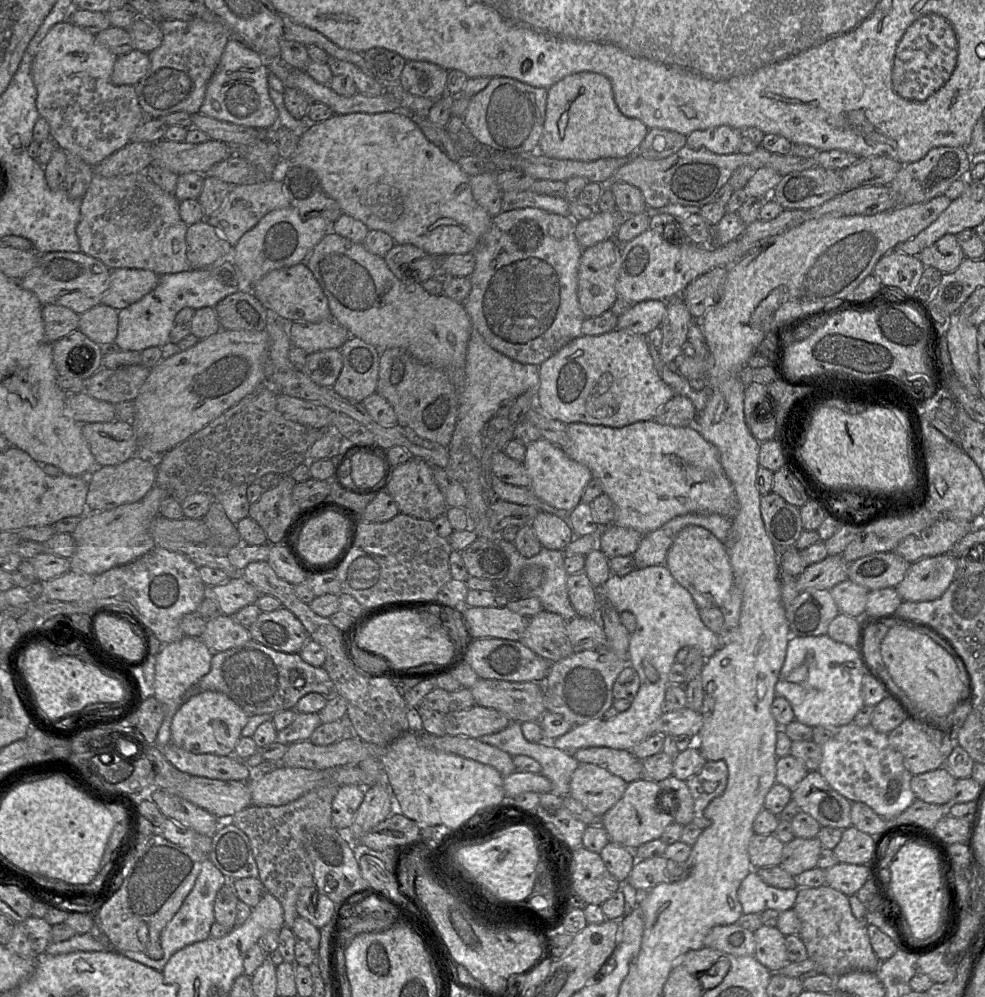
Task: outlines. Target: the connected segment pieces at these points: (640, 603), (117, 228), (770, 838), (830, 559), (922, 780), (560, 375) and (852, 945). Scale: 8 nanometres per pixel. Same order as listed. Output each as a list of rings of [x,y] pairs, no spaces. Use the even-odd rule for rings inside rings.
[[[665,564],[636,568],[624,576],[611,575],[599,592],[608,597],[619,613],[630,611],[636,617],[637,626],[629,639],[628,662],[639,675],[640,687],[630,708],[618,712],[612,719],[590,720],[573,726],[562,736],[546,740],[571,755],[577,749],[588,747],[629,750],[654,734],[656,722],[665,711],[668,675],[677,652],[684,646],[698,647],[707,659],[720,648],[718,634],[704,625],[692,595],[677,582]]]
[[[144,172],[106,178],[94,175],[82,199],[76,234],[80,252],[99,259],[109,269],[150,270],[158,276],[191,269],[186,256],[188,225],[181,219],[178,199],[155,184]]]
[[[754,834],[748,846],[752,869],[778,866],[781,862],[784,843],[774,834]]]
[[[841,554],[827,556],[808,567],[796,577],[798,592],[806,589],[827,589],[848,579],[849,563]]]
[[[945,767],[913,775],[911,789],[915,798],[929,804],[949,806],[953,802],[956,780]]]
[[[617,329],[597,336],[581,335],[539,366],[536,406],[565,424],[580,422],[621,428],[639,421],[653,420],[657,411],[675,396],[675,392],[655,369],[648,345],[646,336]]]
[[[826,885],[817,888],[799,888],[793,910],[801,922],[798,936],[803,941],[808,957],[821,967],[821,973],[833,978],[850,972],[875,972],[881,960],[872,949],[867,926],[853,915],[848,896]]]

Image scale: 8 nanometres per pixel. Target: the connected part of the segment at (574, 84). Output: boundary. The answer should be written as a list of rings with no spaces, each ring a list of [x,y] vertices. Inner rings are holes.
[[[577,72],[548,88],[544,129],[537,151],[550,158],[578,161],[627,157],[637,153],[648,130],[642,121],[620,111],[606,76]]]

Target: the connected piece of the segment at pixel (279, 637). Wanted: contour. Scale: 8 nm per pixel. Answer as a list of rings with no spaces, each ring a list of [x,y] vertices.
[[[283,606],[270,612],[261,611],[248,630],[256,642],[286,653],[299,653],[309,639],[301,621]]]

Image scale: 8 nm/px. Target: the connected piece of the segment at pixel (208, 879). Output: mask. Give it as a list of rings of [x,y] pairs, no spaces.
[[[206,858],[201,866],[201,871],[195,884],[183,901],[181,907],[173,918],[168,922],[160,934],[160,943],[163,956],[159,960],[152,959],[142,952],[125,951],[119,952],[125,957],[162,972],[170,957],[183,947],[195,942],[203,941],[210,937],[210,928],[215,922],[214,901],[220,888],[226,883],[227,878],[215,867],[209,858]]]

